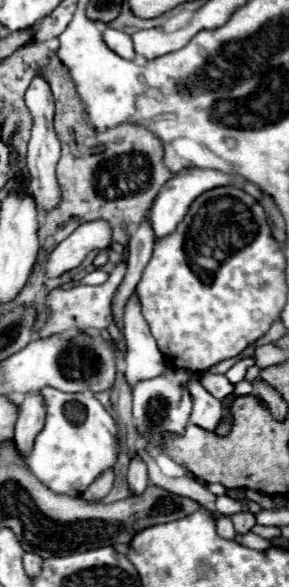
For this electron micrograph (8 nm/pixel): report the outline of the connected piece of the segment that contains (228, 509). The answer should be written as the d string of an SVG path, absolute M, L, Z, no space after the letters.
M221 495L221 497L217 497L217 511L221 515L229 515L231 517L235 513L241 513L243 509L241 509L241 503L237 499L231 499L227 495Z

